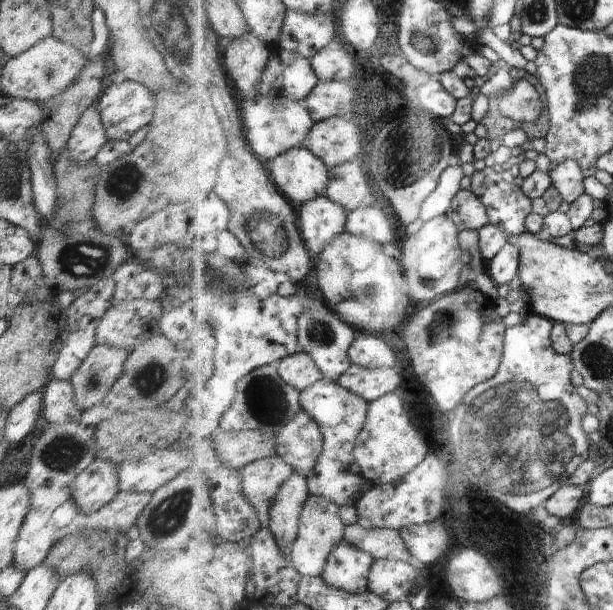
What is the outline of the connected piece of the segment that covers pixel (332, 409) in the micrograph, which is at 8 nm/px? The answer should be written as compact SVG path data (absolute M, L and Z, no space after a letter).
M323 378L313 388L302 391L302 403L305 412L310 413L323 430L325 435L325 449L319 458L319 463L309 477L310 490L319 497L326 497L335 501L341 507L353 507L366 494L367 483L363 469L355 457L355 448L358 447L359 436L366 427L370 415L370 402L358 393L347 389L338 381Z

